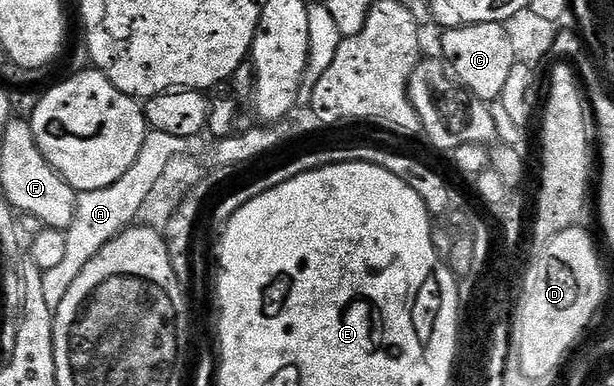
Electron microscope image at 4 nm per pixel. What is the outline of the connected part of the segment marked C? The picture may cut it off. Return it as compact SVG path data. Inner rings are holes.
M502 22L473 24L447 28L442 33L441 58L449 67L454 81L460 87L476 94L485 103L494 103L494 98L495 101L502 99L505 83L509 81L509 72L513 72L516 63L506 25Z

